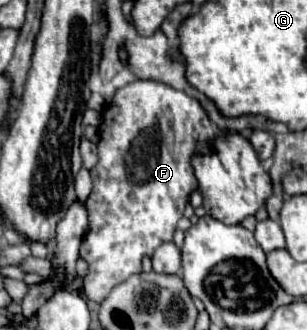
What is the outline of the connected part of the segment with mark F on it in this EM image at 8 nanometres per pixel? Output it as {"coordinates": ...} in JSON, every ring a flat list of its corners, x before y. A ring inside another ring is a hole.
{"coordinates":[[134,80,124,88,116,90,114,100,102,112,98,144,100,160,96,168,90,170,94,182,92,192,86,200,86,208,90,212,90,226,80,246,80,256,90,266,88,274,84,276,84,294,88,300,100,304,114,286,122,284,130,274,142,272,142,256,152,256,152,252,162,242,172,240,188,196,198,188,190,158,192,154,206,154,212,138,212,122,208,120,198,100,190,98,188,94,154,80]]}

